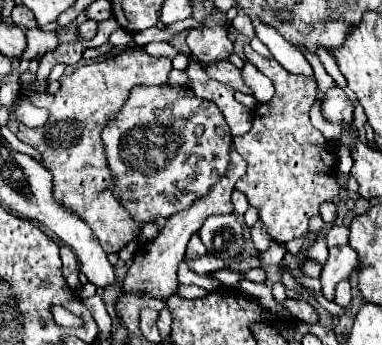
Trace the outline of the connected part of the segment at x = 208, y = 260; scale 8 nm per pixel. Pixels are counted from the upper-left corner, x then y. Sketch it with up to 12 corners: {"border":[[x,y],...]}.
{"border":[[206,253],[186,259],[192,271],[200,275],[226,267],[216,255]]}

